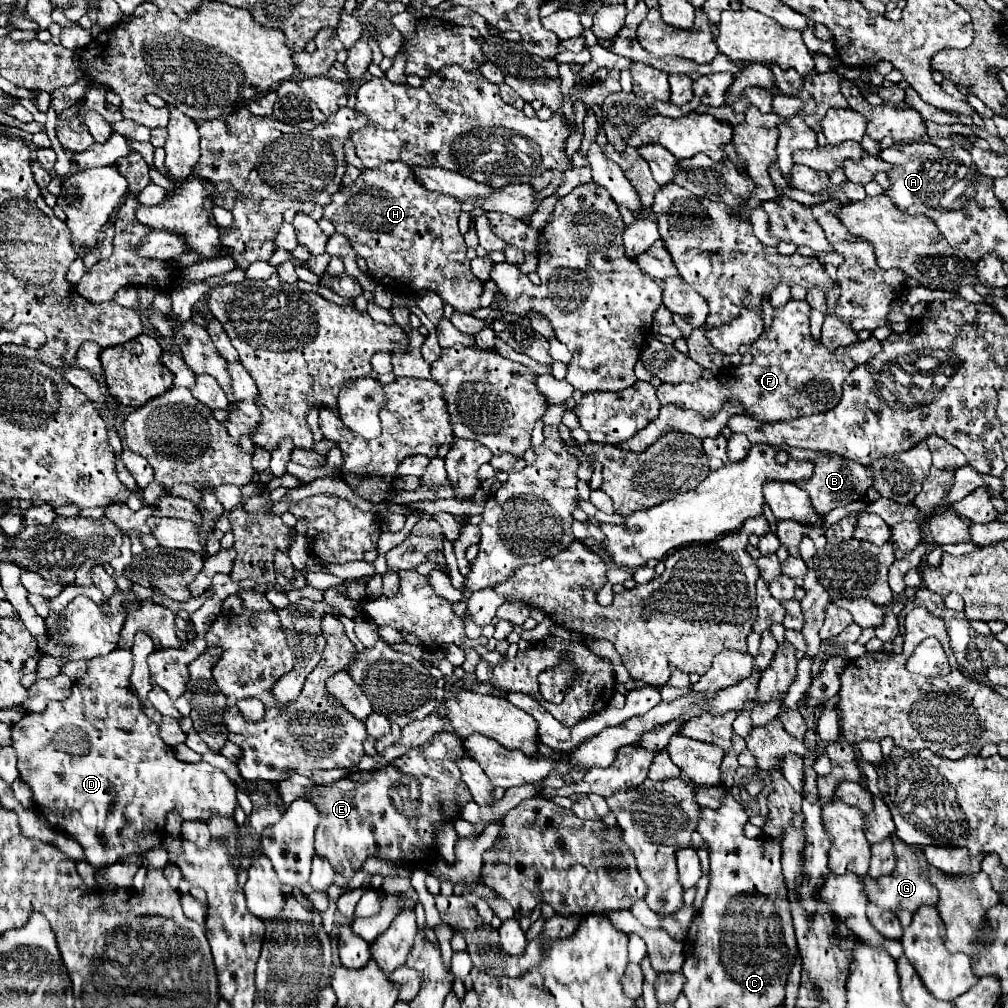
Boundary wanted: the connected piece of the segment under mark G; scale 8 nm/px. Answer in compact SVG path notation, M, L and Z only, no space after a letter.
M892 833L890 837L894 841L894 851L896 851L896 867L894 867L894 871L890 875L880 877L876 881L872 881L870 877L864 877L868 901L876 903L878 907L882 907L886 911L908 909L910 913L914 913L920 905L936 905L938 903L938 889L934 889L934 885L930 883L930 875L926 875L928 863L926 863L924 851L914 849L908 843L900 843L896 833Z

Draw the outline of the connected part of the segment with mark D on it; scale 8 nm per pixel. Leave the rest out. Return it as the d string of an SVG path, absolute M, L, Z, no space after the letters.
M126 649L94 657L88 661L88 673L74 683L68 699L50 701L44 713L26 713L12 725L20 779L32 789L36 807L54 829L68 833L68 837L84 847L86 861L96 869L108 867L128 855L140 857L160 843L164 819L170 811L180 813L184 819L206 821L210 813L232 817L236 807L236 785L222 769L206 761L196 765L178 761L174 750L162 743L158 725L144 715L138 697L130 691L130 671L132 653Z

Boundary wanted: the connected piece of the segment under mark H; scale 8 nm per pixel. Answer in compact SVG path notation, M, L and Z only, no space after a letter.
M390 161L382 163L376 169L366 169L356 183L340 189L332 195L330 205L324 207L324 217L334 223L336 231L346 235L358 253L368 263L368 273L390 291L412 297L420 291L434 291L442 297L444 303L450 303L454 311L462 311L472 315L478 311L482 281L470 271L470 261L466 257L466 243L462 233L458 231L460 203L448 195L438 195L426 191L418 179L414 179L414 171L406 163Z

